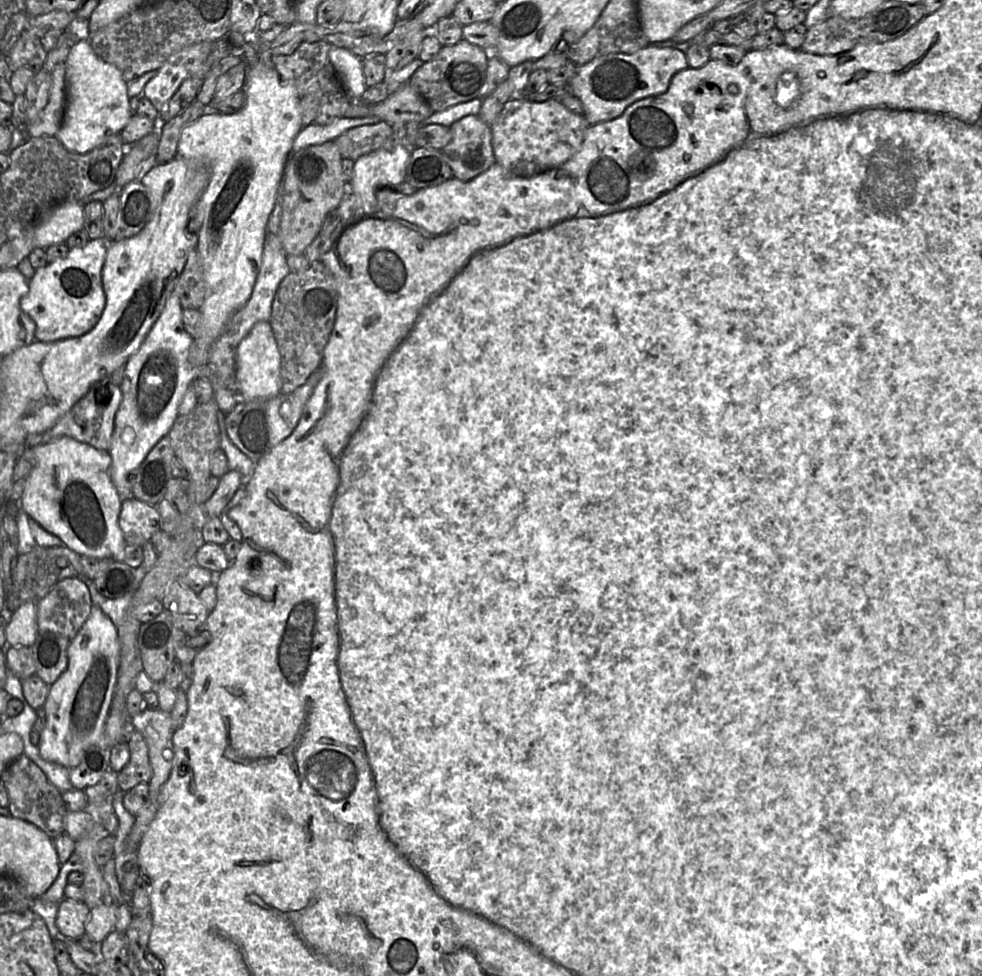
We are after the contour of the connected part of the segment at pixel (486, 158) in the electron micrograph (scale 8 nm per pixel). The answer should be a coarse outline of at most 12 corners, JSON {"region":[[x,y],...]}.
{"region":[[479,115],[451,126],[442,149],[453,177],[470,181],[496,163]]}

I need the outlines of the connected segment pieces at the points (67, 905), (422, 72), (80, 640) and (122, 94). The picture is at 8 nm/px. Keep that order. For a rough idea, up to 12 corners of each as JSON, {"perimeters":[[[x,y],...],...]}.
{"perimeters":[[[64,898],[56,917],[60,936],[85,934],[90,909]],[[445,45],[409,84],[434,113],[481,99],[492,52]],[[92,605],[50,686],[43,759],[71,769],[105,728],[117,626]],[[89,40],[65,60],[55,137],[86,154],[133,116],[127,82]]]}

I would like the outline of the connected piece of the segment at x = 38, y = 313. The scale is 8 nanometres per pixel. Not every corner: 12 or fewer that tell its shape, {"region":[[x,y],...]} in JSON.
{"region":[[105,237],[36,269],[35,341],[79,337],[106,305]]}

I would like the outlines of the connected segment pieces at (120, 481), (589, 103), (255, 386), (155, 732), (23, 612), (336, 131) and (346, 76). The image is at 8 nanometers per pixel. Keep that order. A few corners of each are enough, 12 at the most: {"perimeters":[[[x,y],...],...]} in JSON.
{"perimeters":[[[171,292],[125,363],[109,447],[122,501],[187,389],[209,379]],[[649,45],[579,65],[568,87],[595,125],[665,93],[685,52]],[[269,322],[240,342],[241,402],[280,393],[281,357]],[[160,709],[129,717],[144,737],[152,778],[125,848],[138,852],[160,806],[175,729]],[[37,602],[11,613],[7,647],[31,647],[39,634]],[[341,117],[328,125],[311,123],[294,139],[292,153],[335,141],[351,128],[381,119]],[[330,46],[329,59],[350,98],[368,89],[362,58]]]}

